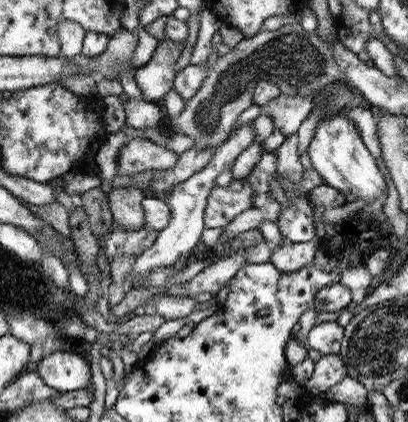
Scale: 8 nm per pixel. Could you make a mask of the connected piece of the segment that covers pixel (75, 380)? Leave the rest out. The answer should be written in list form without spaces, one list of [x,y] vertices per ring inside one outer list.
[[[55,352],[43,356],[32,368],[41,377],[41,381],[57,392],[81,390],[89,384],[90,364],[75,352]]]

